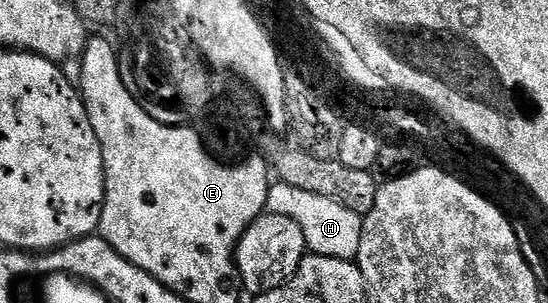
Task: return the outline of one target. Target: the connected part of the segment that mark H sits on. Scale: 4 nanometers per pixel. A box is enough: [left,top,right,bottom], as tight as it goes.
[266,181,363,259]

